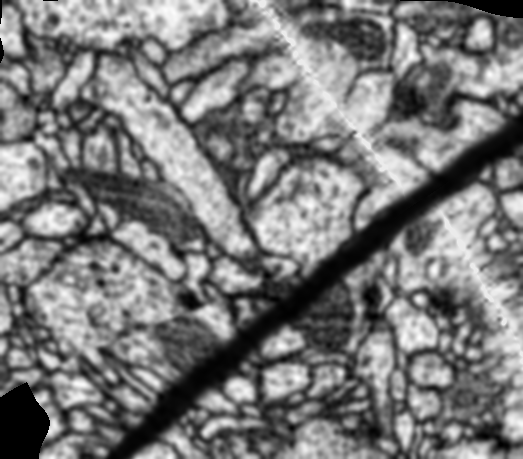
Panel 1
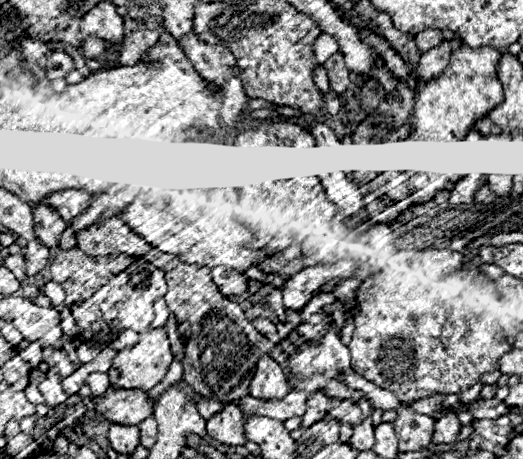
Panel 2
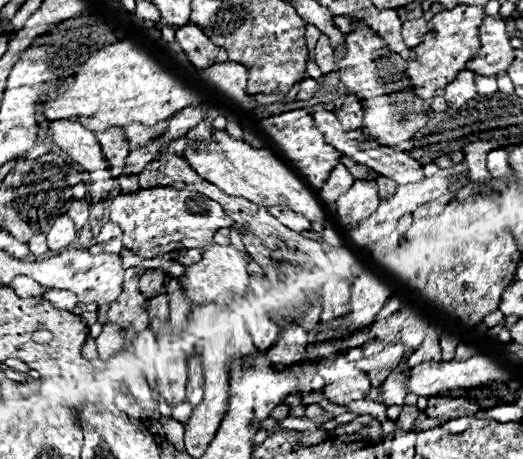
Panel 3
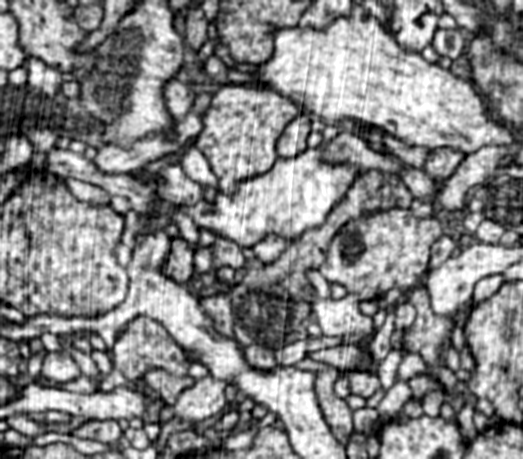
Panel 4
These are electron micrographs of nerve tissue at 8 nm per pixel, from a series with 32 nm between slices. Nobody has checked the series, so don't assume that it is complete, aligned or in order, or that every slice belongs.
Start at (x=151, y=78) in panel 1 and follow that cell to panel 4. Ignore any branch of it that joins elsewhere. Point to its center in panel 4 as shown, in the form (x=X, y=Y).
(x=88, y=17)

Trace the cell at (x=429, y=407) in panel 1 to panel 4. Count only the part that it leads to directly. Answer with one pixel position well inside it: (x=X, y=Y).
(x=363, y=384)

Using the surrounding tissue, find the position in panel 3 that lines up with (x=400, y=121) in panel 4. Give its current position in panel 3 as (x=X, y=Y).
(x=160, y=100)

